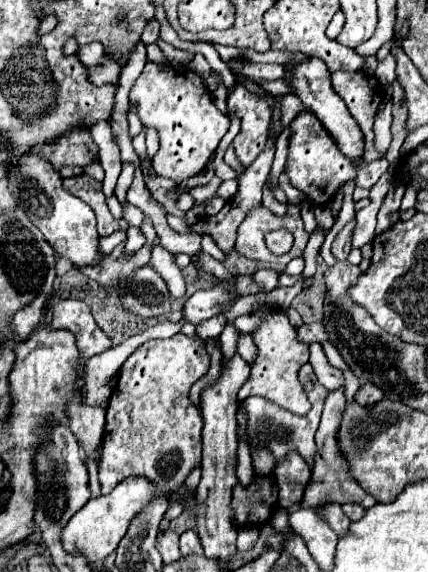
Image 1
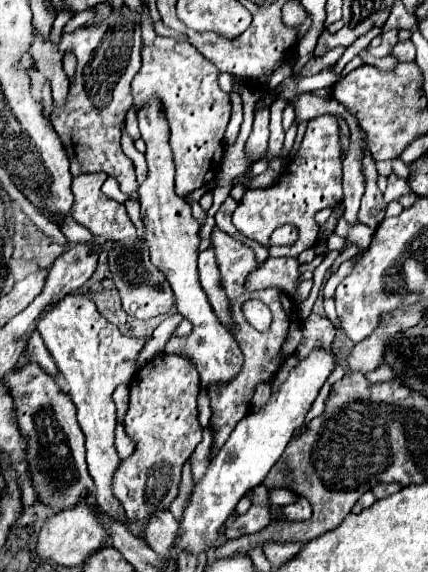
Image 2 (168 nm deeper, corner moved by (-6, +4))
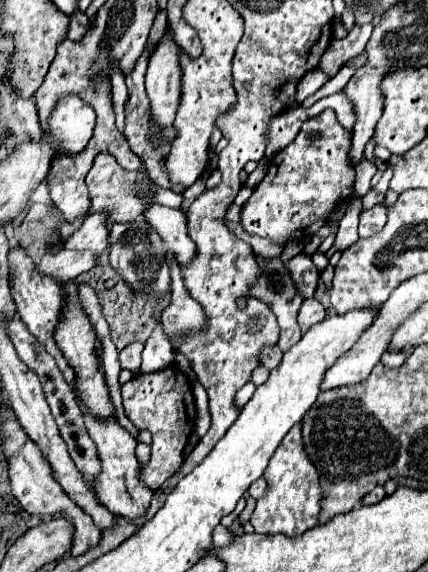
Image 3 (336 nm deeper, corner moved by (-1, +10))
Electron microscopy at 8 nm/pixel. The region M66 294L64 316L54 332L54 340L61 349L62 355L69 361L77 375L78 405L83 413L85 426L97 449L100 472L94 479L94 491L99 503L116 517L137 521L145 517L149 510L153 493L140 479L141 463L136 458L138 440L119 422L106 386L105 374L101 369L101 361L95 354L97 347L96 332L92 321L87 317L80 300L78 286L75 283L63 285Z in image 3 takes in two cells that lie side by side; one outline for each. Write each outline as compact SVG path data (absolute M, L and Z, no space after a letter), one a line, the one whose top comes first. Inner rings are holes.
M65 283L63 285L66 294L66 305L64 308L64 316L61 317L61 322L57 325L54 332L54 340L57 347L61 349L62 355L69 361L72 368L77 375L77 398L84 401L86 408L99 418L114 416L116 417L116 410L113 407L106 386L105 374L101 369L101 361L98 360L95 354L97 347L96 332L92 321L87 317L80 300L78 299L78 286L75 283Z
M79 398L78 405L83 413L89 436L93 439L97 449L97 459L100 462L100 472L96 474L93 485L99 503L116 517L126 518L130 521L137 521L137 519L145 517L154 492L140 479L141 463L136 458L138 440L135 440L119 424L117 417L110 416L102 419L94 416L89 408L86 408L84 401Z

